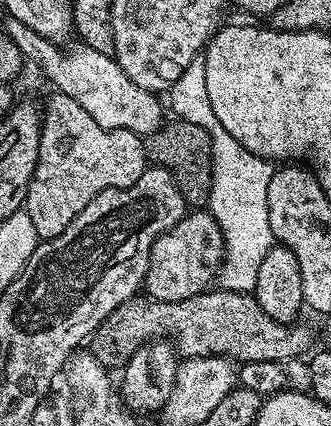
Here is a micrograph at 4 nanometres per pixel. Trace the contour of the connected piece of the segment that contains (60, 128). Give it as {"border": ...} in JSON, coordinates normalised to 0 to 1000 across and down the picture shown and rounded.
{"border":[[[166,216],[124,258],[130,298],[112,394],[76,477],[79,519],[112,535],[121,561],[169,559],[311,446],[414,432],[450,383],[429,322],[387,305],[323,305],[233,235]]]}

